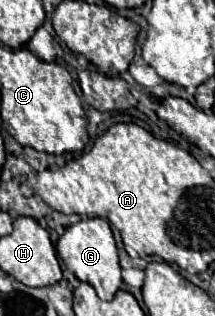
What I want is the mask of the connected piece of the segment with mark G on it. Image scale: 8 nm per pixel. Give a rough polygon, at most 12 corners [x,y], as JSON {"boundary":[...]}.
{"boundary":[[108,220],[68,226],[56,244],[64,266],[102,300],[122,288]]}

